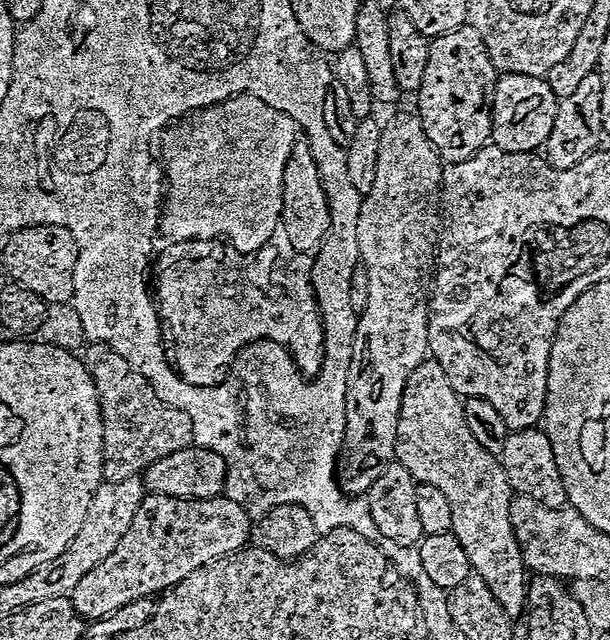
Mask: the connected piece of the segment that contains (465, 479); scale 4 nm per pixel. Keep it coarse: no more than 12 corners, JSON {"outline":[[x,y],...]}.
{"outline":[[432,358],[407,376],[396,461],[451,503],[469,569],[527,610],[514,492]]}

